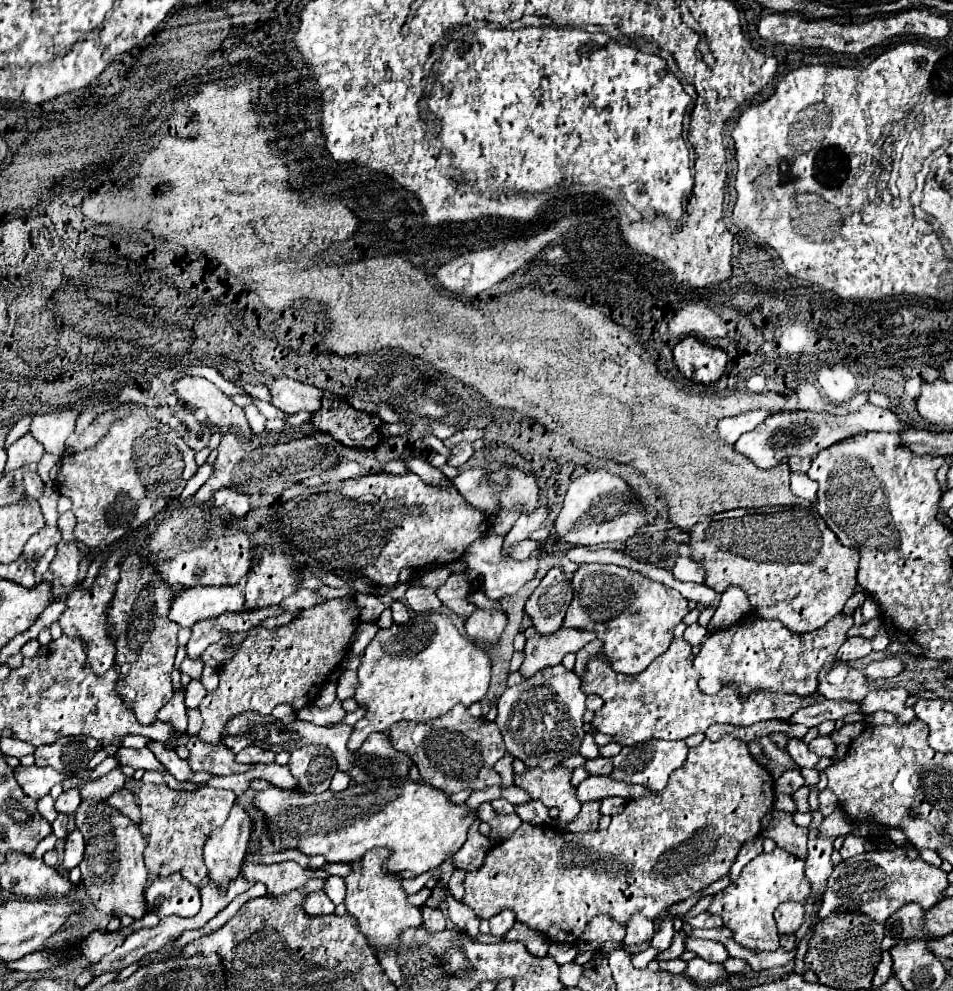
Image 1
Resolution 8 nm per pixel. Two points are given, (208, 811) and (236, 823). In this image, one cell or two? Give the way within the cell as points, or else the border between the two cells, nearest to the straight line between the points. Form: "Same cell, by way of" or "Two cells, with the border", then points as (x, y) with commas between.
Two cells, with the border (206, 881), (203, 848), (207, 840), (212, 836), (212, 833), (225, 825), (229, 812), (234, 803), (236, 803)

